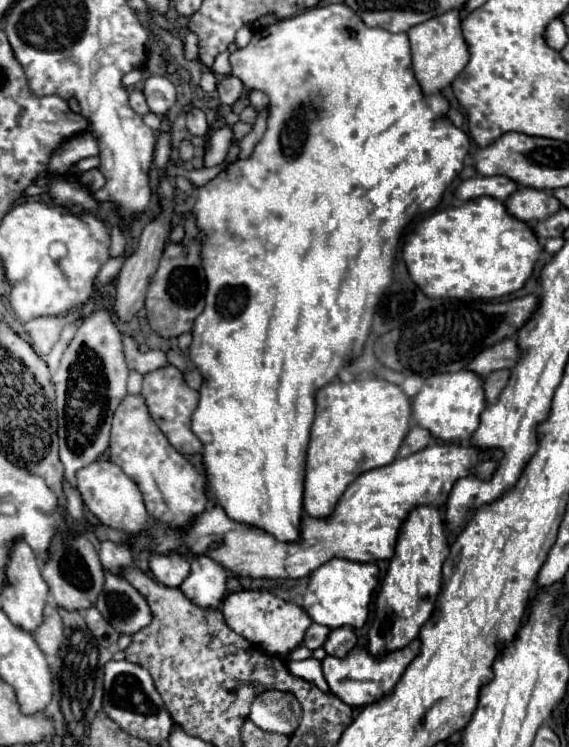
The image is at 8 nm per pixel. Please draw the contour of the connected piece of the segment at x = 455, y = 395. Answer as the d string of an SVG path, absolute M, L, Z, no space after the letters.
M471 370L429 376L421 392L413 398L413 418L417 420L417 424L427 428L443 442L457 444L465 444L471 440L473 432L479 428L479 416L485 408L487 400L483 396L483 378Z

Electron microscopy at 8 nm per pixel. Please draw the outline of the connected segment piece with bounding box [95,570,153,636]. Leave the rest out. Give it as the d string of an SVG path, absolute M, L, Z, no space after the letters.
M105 570L103 592L97 598L95 608L119 634L129 636L145 628L153 618L147 600L125 578L111 570Z

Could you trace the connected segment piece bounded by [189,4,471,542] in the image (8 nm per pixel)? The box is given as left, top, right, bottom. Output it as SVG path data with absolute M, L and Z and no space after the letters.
M345 4L315 6L305 10L303 14L261 28L253 34L251 42L245 48L237 48L231 52L229 62L233 68L233 76L241 78L247 88L267 92L271 102L267 130L263 138L255 144L253 154L245 160L231 162L211 182L201 186L197 190L197 202L193 206L197 226L205 234L201 258L207 276L207 294L205 310L195 320L193 342L189 348L193 364L203 374L203 386L199 390L201 398L197 410L193 412L191 430L203 442L201 464L207 476L209 500L221 506L225 514L235 522L261 528L281 542L299 542L303 518L305 456L309 430L315 418L315 394L325 384L337 378L337 372L345 366L347 360L357 358L363 352L373 314L383 292L393 282L393 262L397 256L401 232L413 222L415 216L433 210L441 202L449 184L459 176L471 142L461 128L453 126L445 118L449 102L441 94L423 96L413 76L407 34L391 34L383 28L367 28L361 18L357 18Z

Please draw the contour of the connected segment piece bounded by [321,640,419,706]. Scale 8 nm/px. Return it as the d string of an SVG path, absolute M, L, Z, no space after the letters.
M413 640L407 648L385 654L381 658L373 658L373 656L369 656L369 652L365 648L357 646L351 650L351 654L345 660L327 656L321 664L323 664L325 680L331 688L331 692L335 696L339 696L339 700L343 700L349 706L367 706L367 704L373 704L375 700L381 700L383 696L389 696L395 690L395 684L399 682L399 678L403 676L405 668L411 664L411 660L415 660L415 656L419 656L419 640Z

